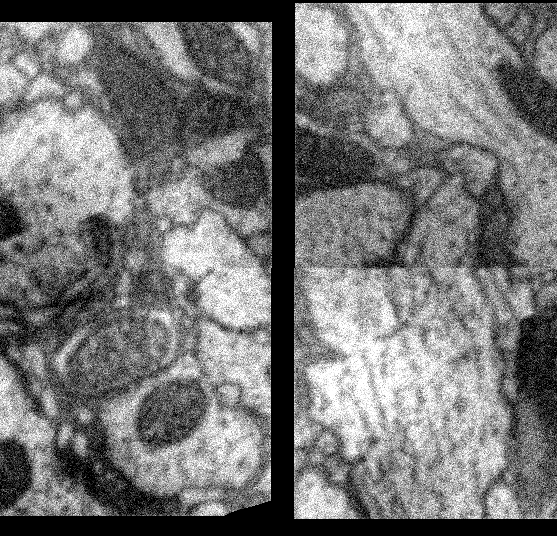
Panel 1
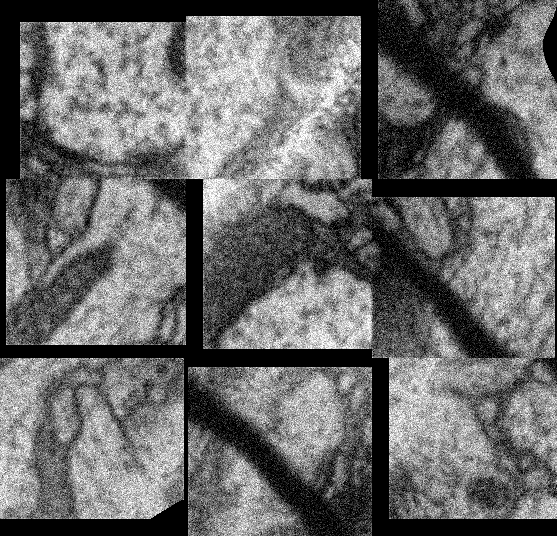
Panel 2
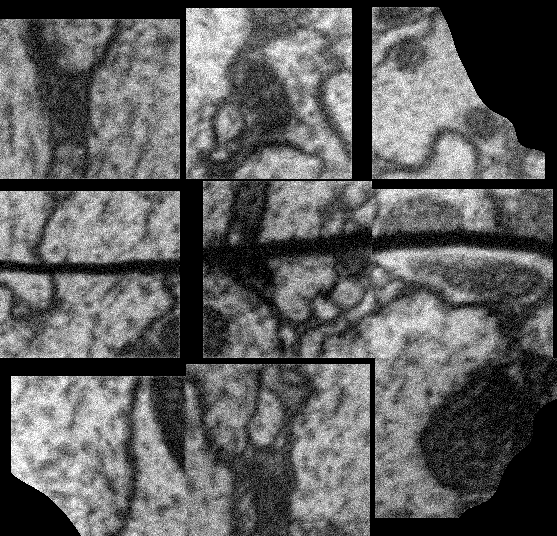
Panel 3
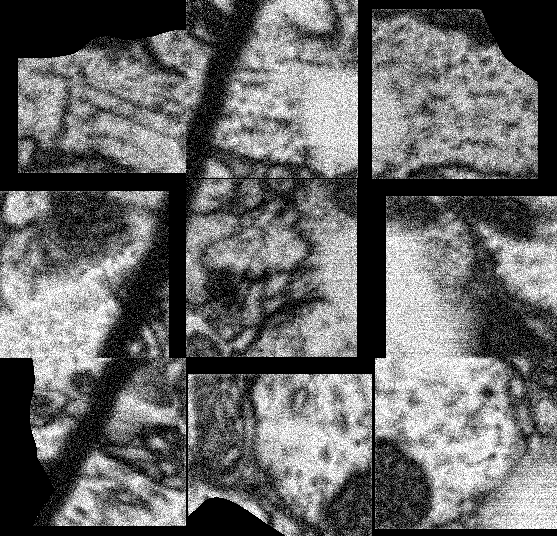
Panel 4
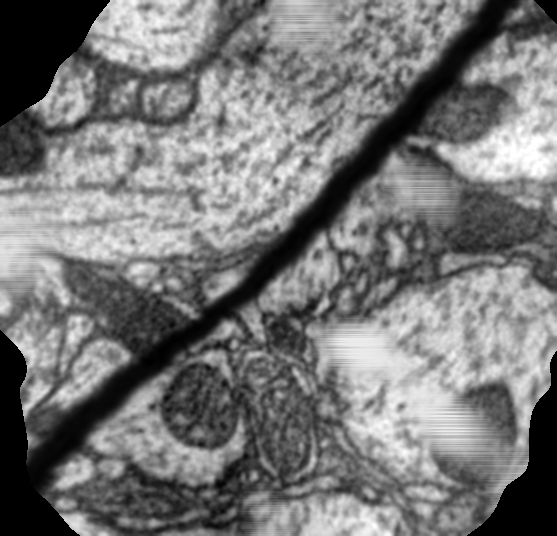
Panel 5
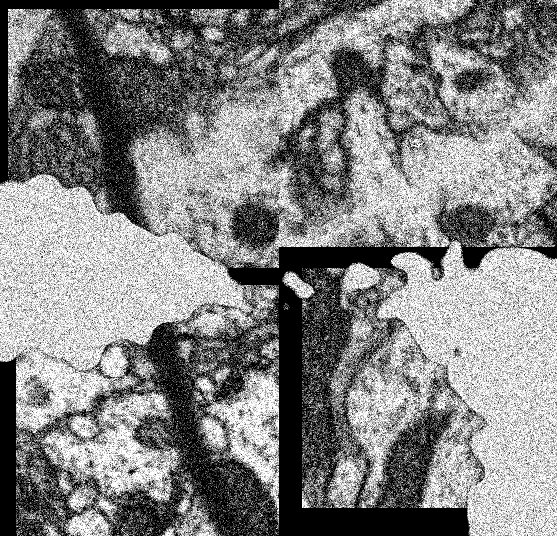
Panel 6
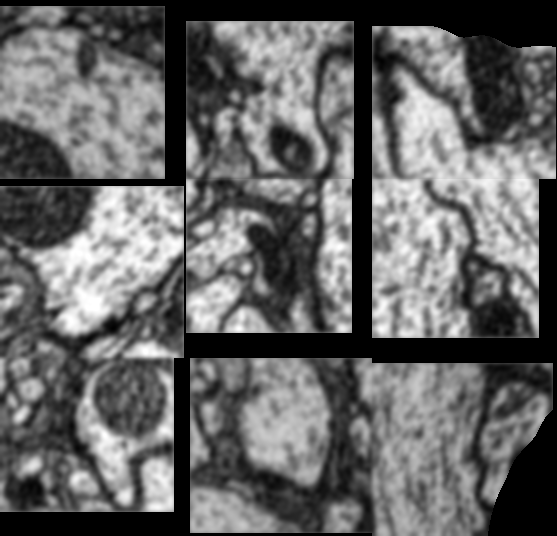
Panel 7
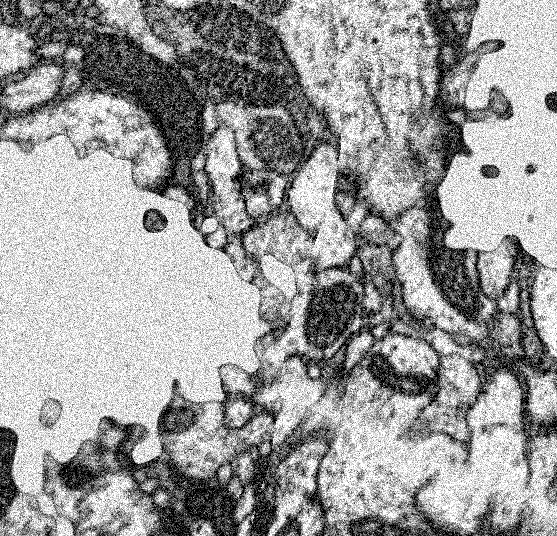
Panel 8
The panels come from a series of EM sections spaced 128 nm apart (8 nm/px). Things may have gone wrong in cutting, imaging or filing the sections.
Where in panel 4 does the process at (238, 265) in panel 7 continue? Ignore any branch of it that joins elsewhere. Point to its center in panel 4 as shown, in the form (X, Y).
(249, 195)

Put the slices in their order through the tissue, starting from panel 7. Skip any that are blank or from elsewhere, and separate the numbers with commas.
7, 3, 4, 5, 1, 2, 6, 8

